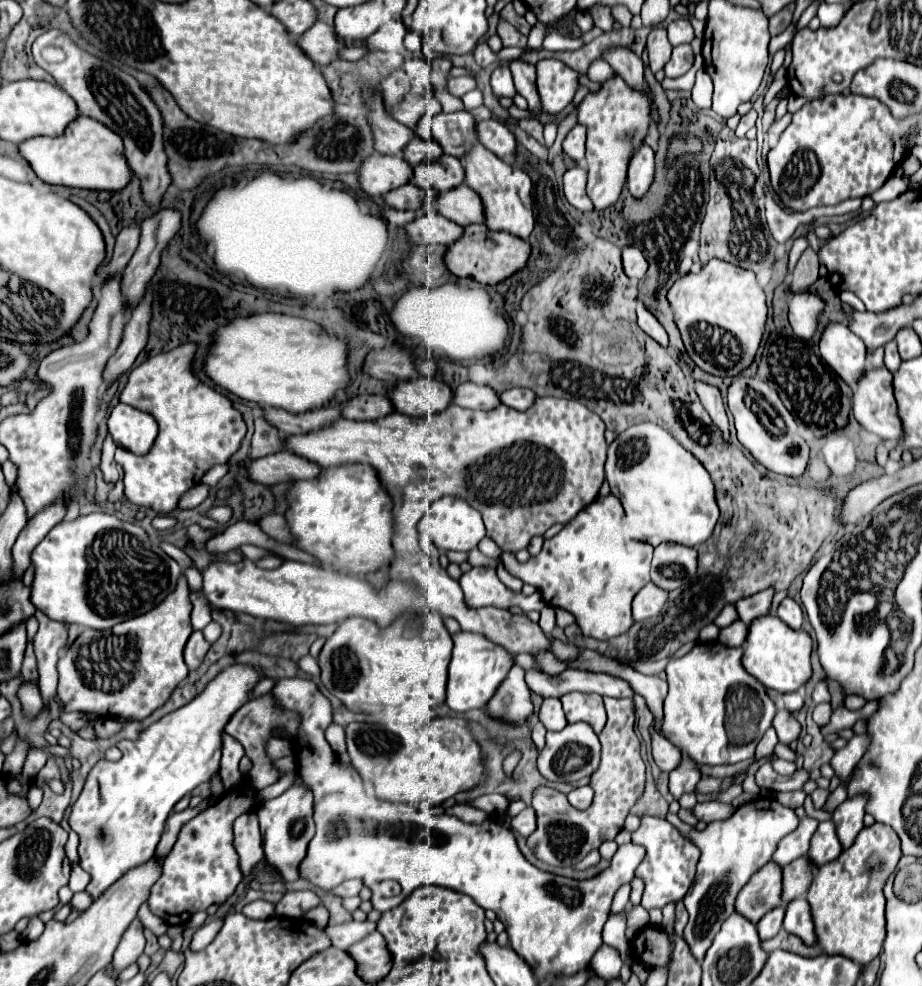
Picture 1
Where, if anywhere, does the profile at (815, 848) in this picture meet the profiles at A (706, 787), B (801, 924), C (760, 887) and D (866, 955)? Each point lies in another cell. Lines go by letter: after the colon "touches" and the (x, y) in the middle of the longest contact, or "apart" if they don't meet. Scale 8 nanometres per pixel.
A: apart
B: apart
C: apart
D: touches (829, 861)

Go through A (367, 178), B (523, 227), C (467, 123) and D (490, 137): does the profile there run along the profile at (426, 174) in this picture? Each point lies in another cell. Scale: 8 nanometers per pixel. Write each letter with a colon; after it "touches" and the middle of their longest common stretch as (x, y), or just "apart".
A: touches (411, 174)
B: touches (463, 170)
C: touches (452, 155)
D: apart

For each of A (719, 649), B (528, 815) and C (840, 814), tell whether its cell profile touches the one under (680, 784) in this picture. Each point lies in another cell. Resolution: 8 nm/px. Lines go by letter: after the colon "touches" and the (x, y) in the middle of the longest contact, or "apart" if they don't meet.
A: touches (691, 759)
B: apart
C: apart

